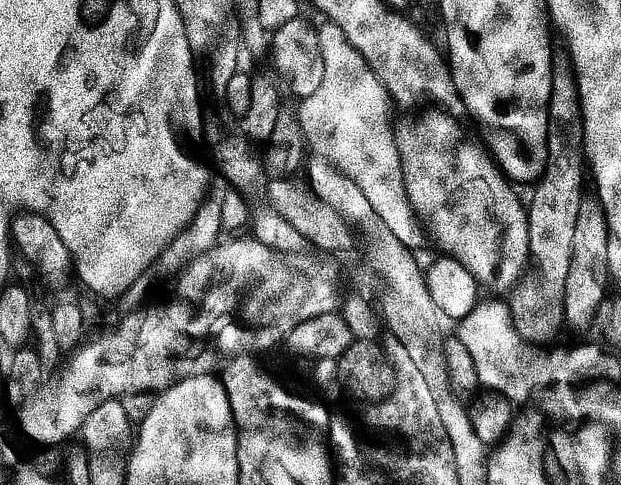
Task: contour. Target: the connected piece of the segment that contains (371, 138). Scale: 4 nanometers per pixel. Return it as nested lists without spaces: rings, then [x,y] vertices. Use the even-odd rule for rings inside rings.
[[[335,22],[322,25],[318,29],[320,92],[313,93],[298,105],[302,137],[306,138],[314,155],[329,161],[363,193],[363,210],[357,210],[361,214],[357,214],[355,224],[360,231],[373,232],[381,227],[379,229],[395,236],[404,245],[421,250],[429,238],[424,229],[418,228],[416,217],[407,211],[403,162],[396,146],[393,122],[387,112],[390,101],[369,94],[371,82],[367,62],[341,28],[337,28]]]

